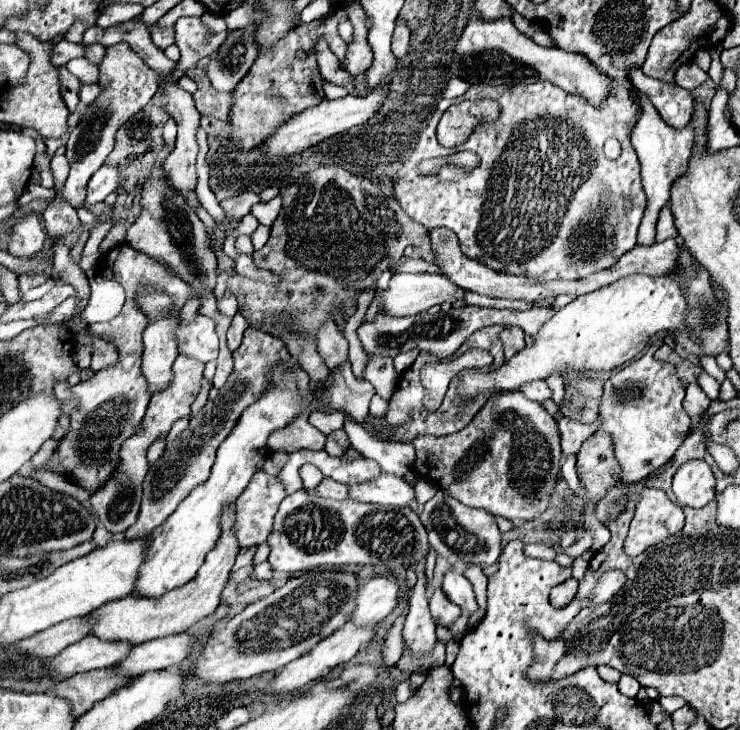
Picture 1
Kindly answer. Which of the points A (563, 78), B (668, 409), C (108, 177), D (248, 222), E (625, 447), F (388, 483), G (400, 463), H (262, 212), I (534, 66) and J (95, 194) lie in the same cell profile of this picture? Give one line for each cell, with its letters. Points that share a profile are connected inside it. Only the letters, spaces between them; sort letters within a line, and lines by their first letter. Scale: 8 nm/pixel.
A I
B E
C J
D
F
G
H

